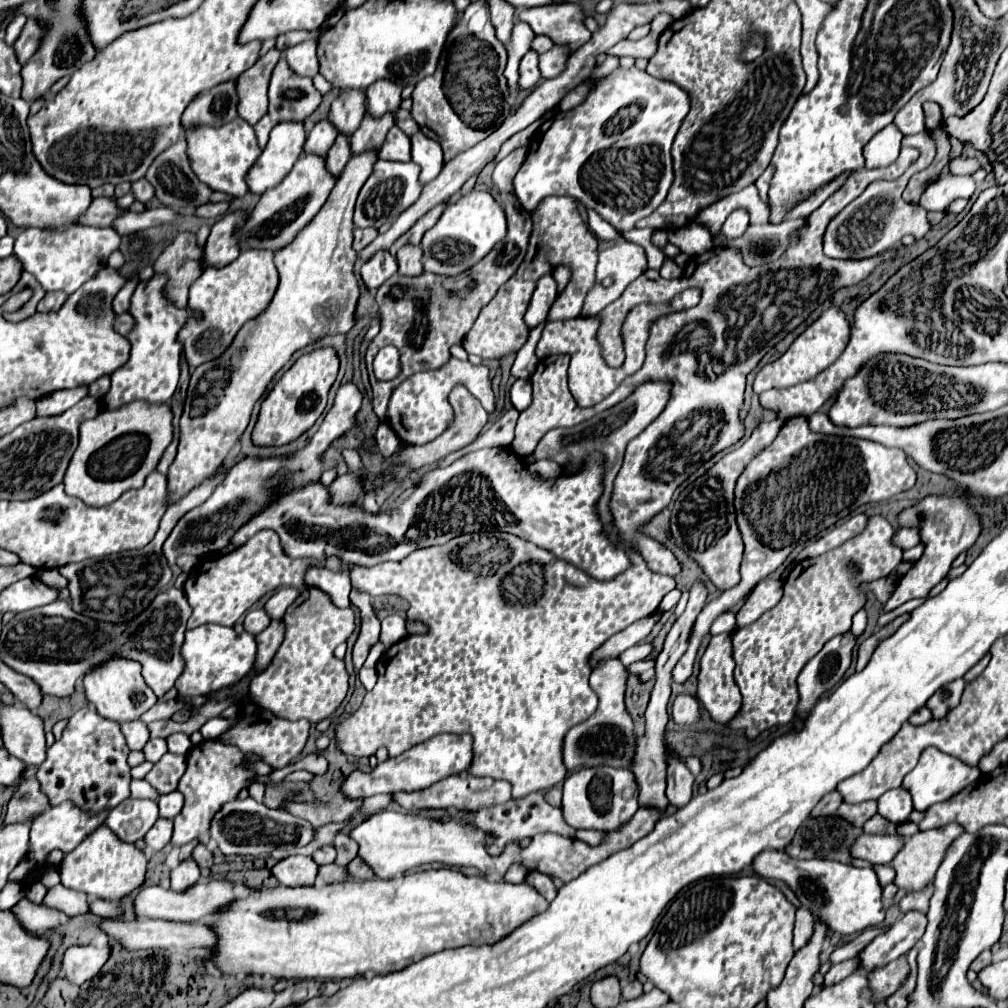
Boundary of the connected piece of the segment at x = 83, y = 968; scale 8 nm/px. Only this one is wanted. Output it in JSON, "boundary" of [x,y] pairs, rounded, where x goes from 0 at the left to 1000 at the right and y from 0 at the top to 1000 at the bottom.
{"boundary":[[[91,937],[71,938],[63,946],[62,962],[65,964],[67,972],[71,972],[73,976],[83,976],[85,972],[89,972],[99,964],[107,948],[109,948],[109,938],[103,940],[95,940]]]}

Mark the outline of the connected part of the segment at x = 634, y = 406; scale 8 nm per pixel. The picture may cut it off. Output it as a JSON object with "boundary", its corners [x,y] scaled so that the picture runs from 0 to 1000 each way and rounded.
{"boundary":[[[643,377],[637,383],[633,383],[627,389],[627,393],[623,393],[615,401],[591,411],[589,415],[585,415],[581,419],[577,419],[573,423],[567,423],[567,425],[548,425],[548,427],[544,427],[534,440],[534,450],[538,450],[538,454],[554,458],[562,470],[565,470],[565,468],[569,470],[577,464],[579,456],[583,454],[583,450],[587,446],[599,448],[599,452],[603,456],[601,458],[603,466],[601,466],[601,472],[599,472],[599,490],[597,490],[595,496],[601,500],[607,492],[611,470],[617,464],[617,456],[619,456],[619,448],[621,448],[623,438],[627,435],[631,435],[647,417],[651,417],[655,413],[655,409],[659,407],[659,403],[665,397],[665,387],[667,387],[665,379],[655,379],[655,377],[645,379]]]}

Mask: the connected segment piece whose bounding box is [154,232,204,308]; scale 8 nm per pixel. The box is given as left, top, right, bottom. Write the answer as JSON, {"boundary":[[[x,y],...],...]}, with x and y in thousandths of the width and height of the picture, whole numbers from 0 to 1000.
{"boundary":[[[179,230],[153,258],[153,268],[169,274],[165,292],[171,294],[177,306],[187,302],[187,286],[200,272],[200,254],[202,248],[194,242],[194,232]]]}

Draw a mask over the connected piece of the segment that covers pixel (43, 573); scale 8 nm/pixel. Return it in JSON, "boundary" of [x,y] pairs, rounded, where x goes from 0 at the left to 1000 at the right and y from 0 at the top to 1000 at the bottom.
{"boundary":[[[38,565],[38,573],[48,579],[48,581],[56,581],[56,583],[65,583],[67,575],[58,567],[58,565]]]}

